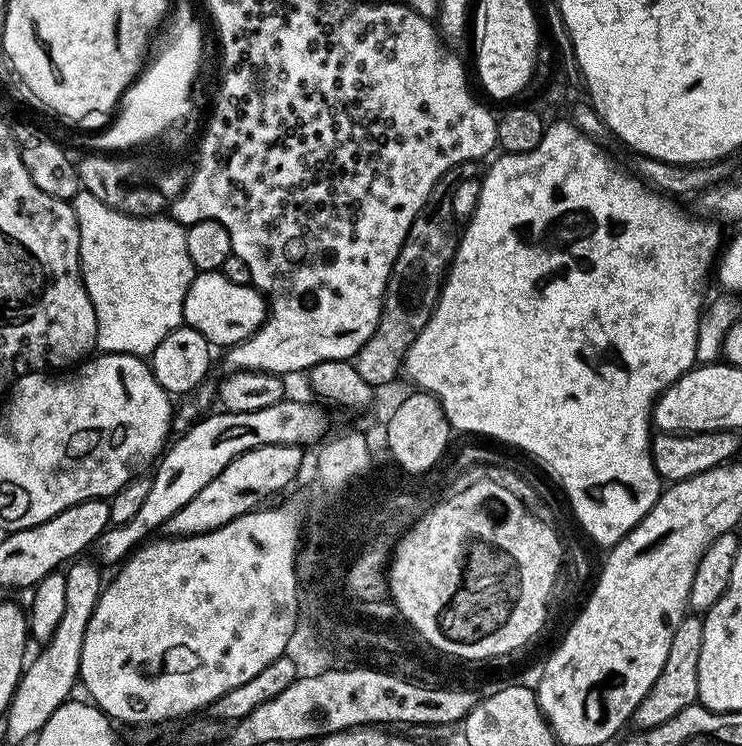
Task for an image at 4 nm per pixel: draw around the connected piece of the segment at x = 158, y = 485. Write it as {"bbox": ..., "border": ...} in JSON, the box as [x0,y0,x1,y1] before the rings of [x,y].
{"bbox":[94,398,325,566],"border":[[[291,398],[279,400],[274,406],[266,406],[266,410],[221,411],[219,415],[198,421],[185,436],[180,436],[177,440],[175,437],[167,445],[166,451],[155,465],[156,473],[151,473],[150,494],[146,494],[142,510],[138,510],[138,514],[134,514],[130,522],[109,527],[104,535],[96,539],[94,558],[98,564],[116,566],[127,560],[137,546],[143,545],[153,535],[151,532],[155,528],[156,531],[163,529],[164,523],[175,512],[182,510],[182,506],[186,506],[186,502],[190,502],[190,498],[194,498],[194,494],[198,494],[198,490],[202,490],[206,482],[222,474],[222,470],[226,470],[226,466],[230,466],[234,458],[246,454],[246,450],[254,450],[259,444],[315,445],[325,435],[323,410]]]}

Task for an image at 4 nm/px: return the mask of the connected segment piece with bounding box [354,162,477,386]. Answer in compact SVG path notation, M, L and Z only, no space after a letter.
M472 162L459 164L446 170L446 174L438 178L438 182L434 182L428 200L422 210L418 210L406 234L406 242L402 242L402 250L398 250L398 258L392 263L392 273L384 291L384 305L378 326L374 334L370 334L360 353L354 357L357 376L368 384L388 384L396 375L401 375L405 354L432 317L432 310L440 297L440 286L446 279L448 265L456 253L455 243L449 240L448 244L450 189L464 180L473 179L477 175L476 167Z

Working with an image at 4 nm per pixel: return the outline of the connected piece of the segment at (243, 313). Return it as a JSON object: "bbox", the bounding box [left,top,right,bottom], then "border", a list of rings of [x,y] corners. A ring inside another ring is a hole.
{"bbox":[184,271,270,346],"border":[[[223,271],[202,272],[192,279],[184,303],[184,324],[198,330],[213,346],[242,344],[258,331],[268,318],[270,305],[264,293],[252,284],[230,282]]]}

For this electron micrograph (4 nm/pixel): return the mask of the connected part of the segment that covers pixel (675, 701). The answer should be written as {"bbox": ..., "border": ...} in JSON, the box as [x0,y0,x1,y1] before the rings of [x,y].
{"bbox":[630,614,704,730],"border":[[[688,614],[682,622],[678,622],[678,630],[674,630],[674,638],[670,638],[670,654],[666,654],[666,662],[662,666],[662,674],[654,682],[654,686],[638,702],[630,721],[636,730],[651,730],[670,722],[682,710],[693,707],[698,700],[698,658],[702,658],[702,634],[704,621],[699,615]]]}

